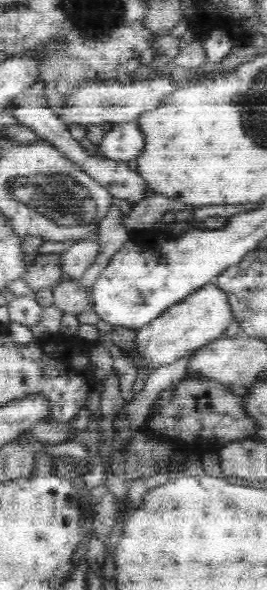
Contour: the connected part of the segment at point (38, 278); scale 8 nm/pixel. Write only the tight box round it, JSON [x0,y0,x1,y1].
[23,252,64,291]

